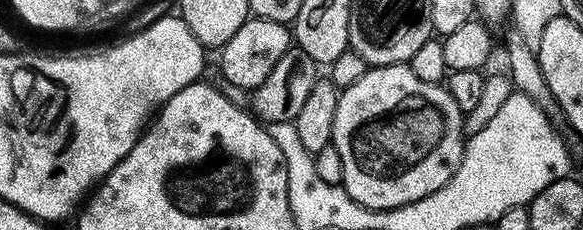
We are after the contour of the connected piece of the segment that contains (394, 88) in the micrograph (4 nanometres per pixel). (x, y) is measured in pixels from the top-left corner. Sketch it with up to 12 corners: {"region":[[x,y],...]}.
{"region":[[408,63],[339,92],[342,186],[375,211],[442,189],[464,118]]}

